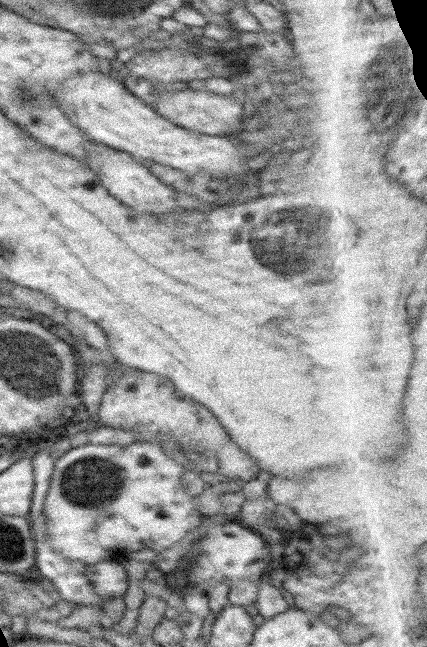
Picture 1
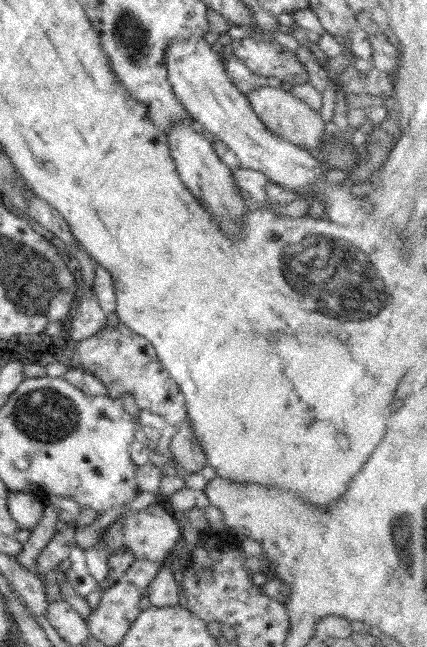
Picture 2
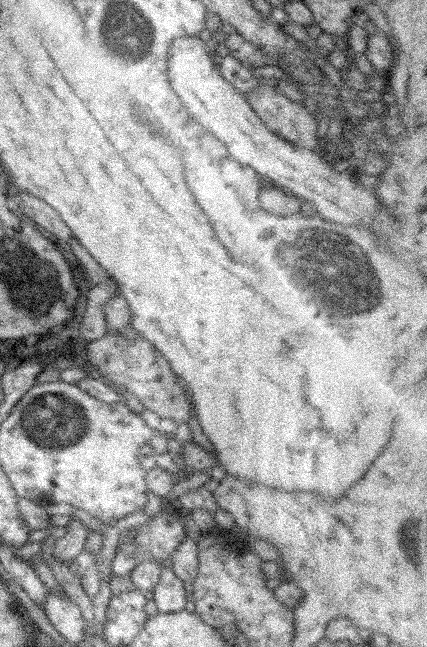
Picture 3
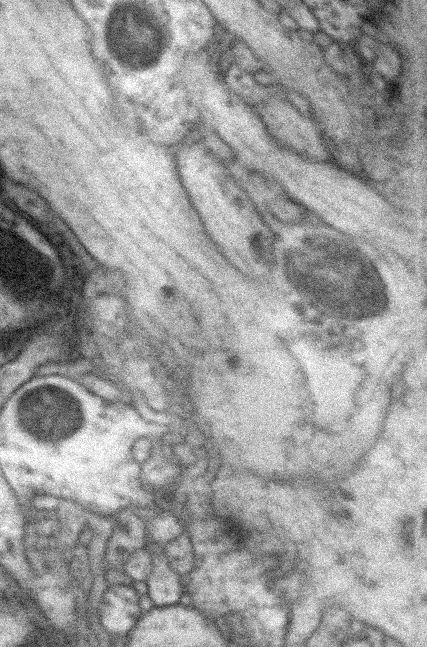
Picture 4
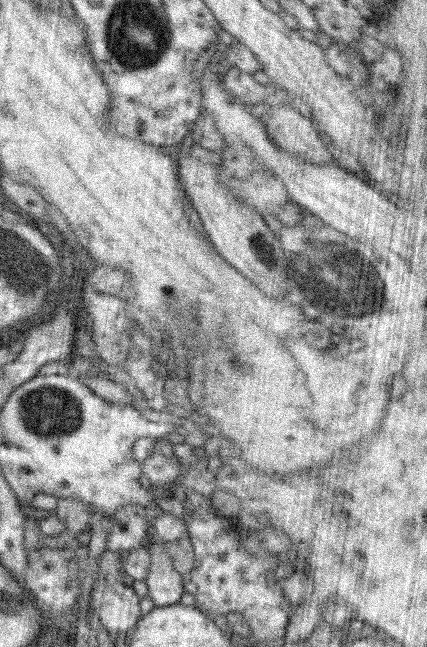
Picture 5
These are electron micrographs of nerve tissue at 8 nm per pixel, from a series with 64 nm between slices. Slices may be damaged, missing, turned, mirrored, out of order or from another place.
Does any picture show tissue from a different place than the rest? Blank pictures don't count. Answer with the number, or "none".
none

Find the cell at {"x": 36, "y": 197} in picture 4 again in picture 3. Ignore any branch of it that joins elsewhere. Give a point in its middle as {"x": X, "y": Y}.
{"x": 41, "y": 213}

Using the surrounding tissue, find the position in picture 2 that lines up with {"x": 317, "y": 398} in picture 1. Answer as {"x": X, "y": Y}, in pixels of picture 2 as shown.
{"x": 282, "y": 421}

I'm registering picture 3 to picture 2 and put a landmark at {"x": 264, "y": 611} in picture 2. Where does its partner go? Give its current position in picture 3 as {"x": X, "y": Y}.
{"x": 270, "y": 617}

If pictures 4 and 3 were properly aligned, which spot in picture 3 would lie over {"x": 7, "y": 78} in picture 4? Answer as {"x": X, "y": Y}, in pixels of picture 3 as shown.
{"x": 13, "y": 84}

